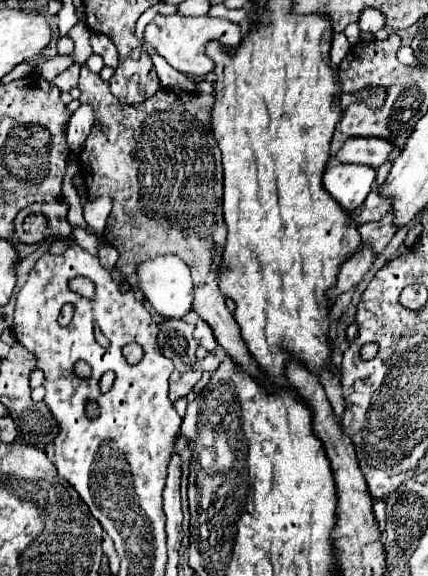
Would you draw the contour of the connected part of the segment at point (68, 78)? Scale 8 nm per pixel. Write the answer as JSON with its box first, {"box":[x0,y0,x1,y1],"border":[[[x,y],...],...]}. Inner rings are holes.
{"box":[54,64,80,92],"border":[[[72,64],[66,72],[62,72],[60,76],[56,76],[54,84],[56,84],[62,92],[70,92],[72,88],[78,86],[78,72],[80,72],[80,66]]]}

